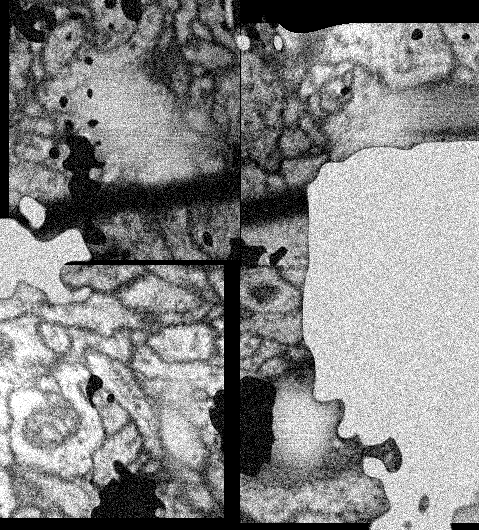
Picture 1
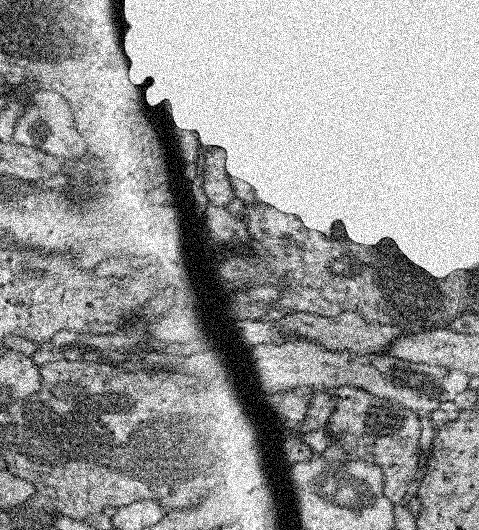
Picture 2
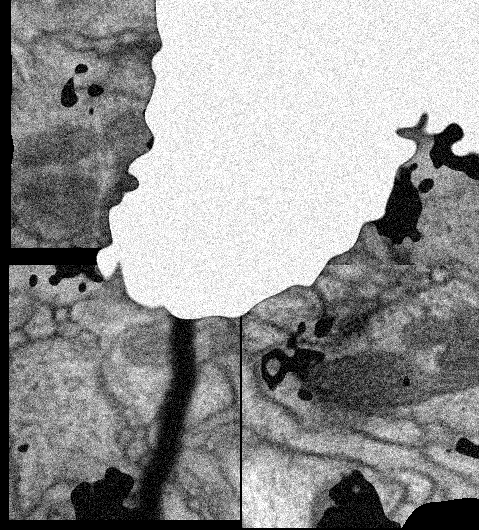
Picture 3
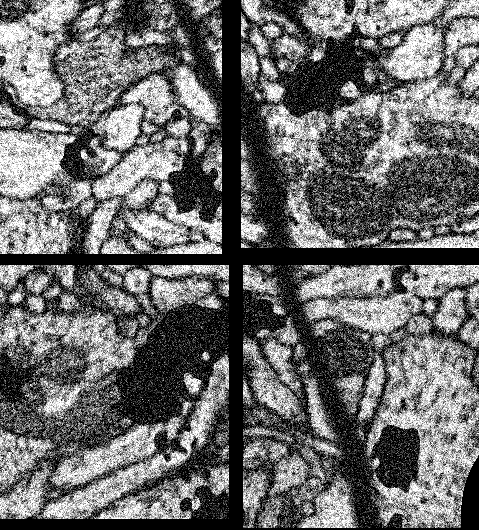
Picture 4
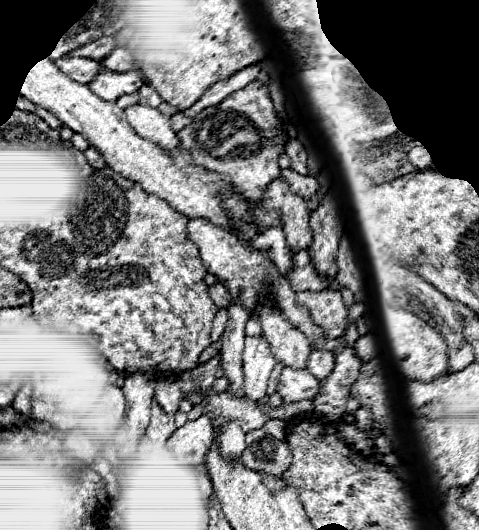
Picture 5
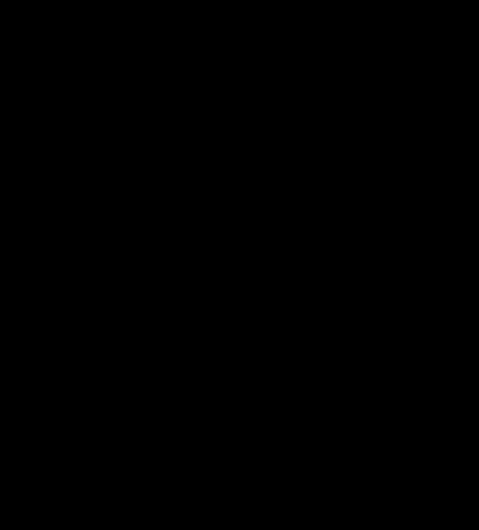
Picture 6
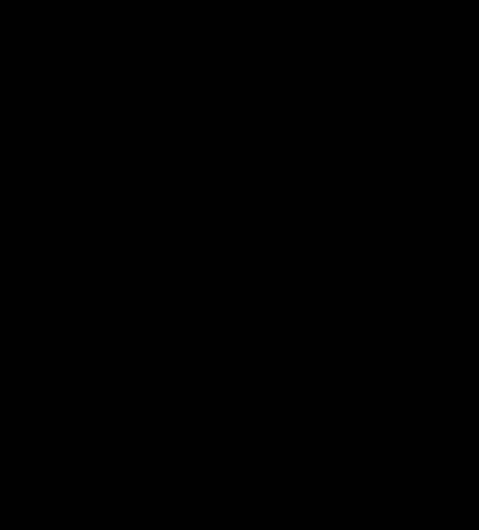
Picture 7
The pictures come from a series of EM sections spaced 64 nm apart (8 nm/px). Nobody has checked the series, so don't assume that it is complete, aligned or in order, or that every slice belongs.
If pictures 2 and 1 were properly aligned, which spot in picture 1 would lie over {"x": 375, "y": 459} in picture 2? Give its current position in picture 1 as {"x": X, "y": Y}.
{"x": 15, "y": 388}

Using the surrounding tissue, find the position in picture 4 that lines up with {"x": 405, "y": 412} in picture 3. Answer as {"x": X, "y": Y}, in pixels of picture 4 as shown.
{"x": 70, "y": 453}

